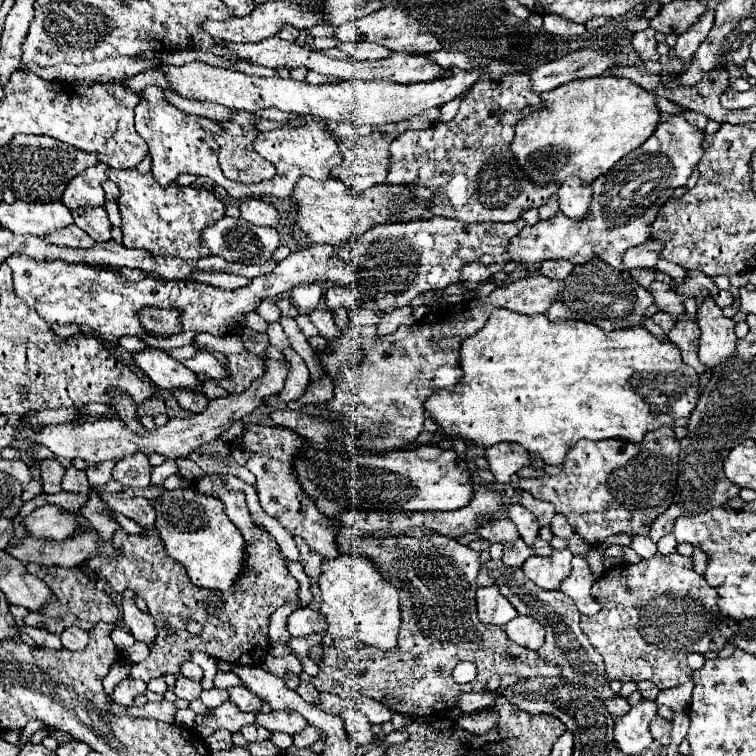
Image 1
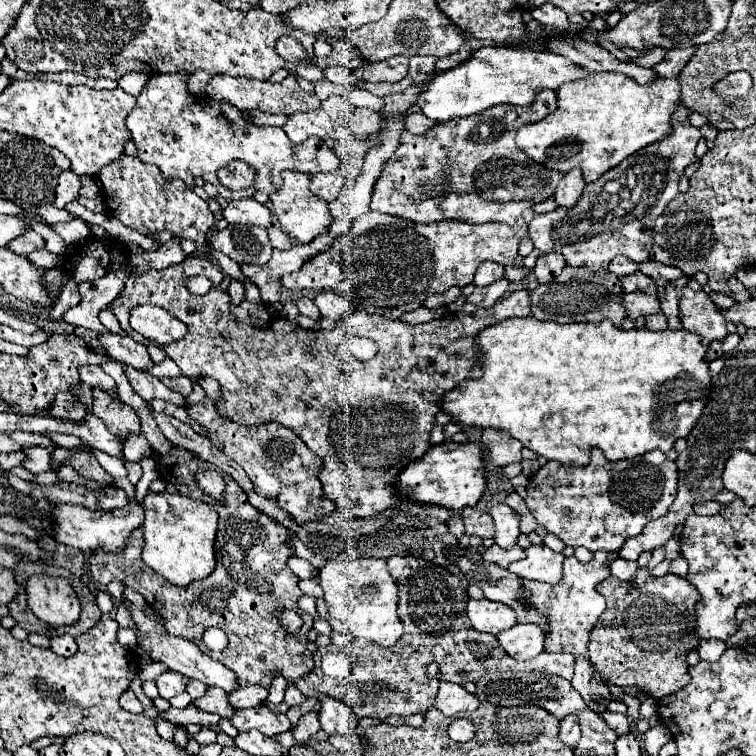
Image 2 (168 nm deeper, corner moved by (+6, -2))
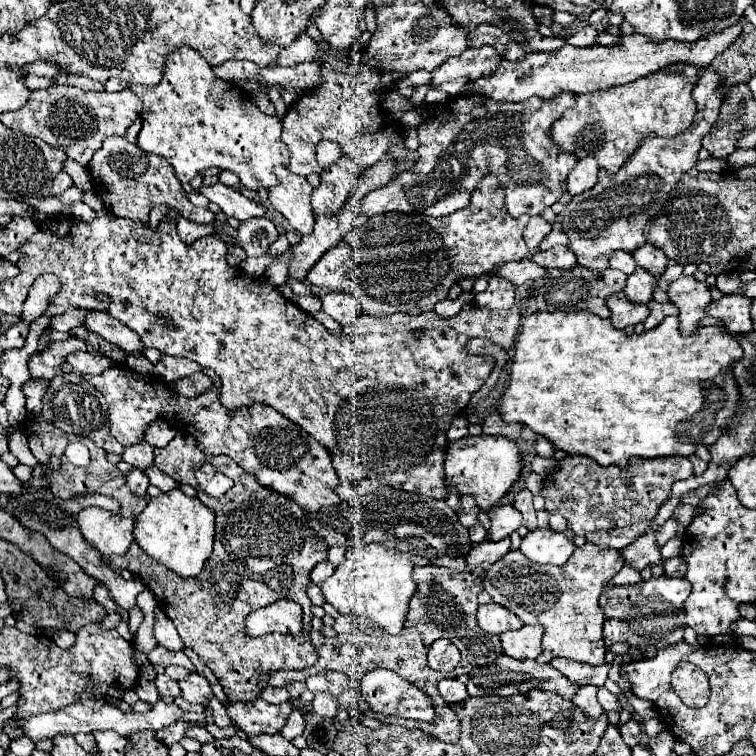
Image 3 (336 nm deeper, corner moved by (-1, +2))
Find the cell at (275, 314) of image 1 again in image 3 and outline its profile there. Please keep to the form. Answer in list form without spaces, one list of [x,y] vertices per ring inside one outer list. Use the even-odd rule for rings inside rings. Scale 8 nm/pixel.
[[[126,137],[104,139],[102,149],[98,149],[90,161],[90,175],[94,181],[94,189],[98,189],[106,209],[112,211],[116,217],[128,217],[138,223],[148,223],[148,215],[154,205],[168,205],[188,221],[202,225],[214,223],[214,213],[208,207],[200,209],[190,203],[190,199],[182,189],[182,183],[174,175],[174,167],[170,167],[170,163],[164,157],[142,151]],[[120,171],[142,171],[142,173],[136,177],[124,177],[120,175]]]

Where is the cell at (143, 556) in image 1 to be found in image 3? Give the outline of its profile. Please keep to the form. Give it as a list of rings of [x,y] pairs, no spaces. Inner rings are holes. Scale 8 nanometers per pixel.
[[[178,431],[166,447],[156,447],[154,451],[154,463],[158,469],[170,475],[176,483],[192,485],[198,491],[200,501],[216,511],[214,551],[206,561],[204,571],[194,579],[182,579],[168,567],[162,567],[162,563],[144,555],[144,551],[136,543],[132,543],[122,557],[110,557],[108,561],[118,571],[128,569],[130,573],[140,575],[146,587],[156,595],[158,605],[176,625],[184,645],[198,653],[198,657],[226,687],[230,703],[250,701],[268,687],[268,681],[258,681],[262,673],[268,673],[270,677],[272,673],[282,669],[306,669],[318,659],[318,653],[310,645],[312,601],[306,595],[306,587],[310,583],[312,567],[320,561],[326,561],[328,547],[306,525],[302,507],[298,507],[290,497],[276,491],[272,493],[270,489],[258,485],[254,475],[242,471],[242,467],[238,467],[234,459],[226,455],[210,457],[210,463],[218,467],[218,471],[228,475],[234,481],[234,487],[220,499],[200,491],[192,469],[200,467],[204,461],[208,461],[208,457],[202,455],[198,441],[190,439],[190,435],[186,435],[184,431]],[[278,599],[292,599],[302,605],[302,637],[306,641],[304,645],[260,643],[258,639],[250,639],[244,633],[244,621],[248,613]]]

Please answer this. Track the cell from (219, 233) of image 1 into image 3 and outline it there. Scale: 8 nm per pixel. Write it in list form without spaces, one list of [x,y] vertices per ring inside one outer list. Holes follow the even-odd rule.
[[[266,217],[248,219],[238,227],[236,243],[248,253],[248,257],[258,257],[268,253],[270,245],[278,239],[276,225]]]

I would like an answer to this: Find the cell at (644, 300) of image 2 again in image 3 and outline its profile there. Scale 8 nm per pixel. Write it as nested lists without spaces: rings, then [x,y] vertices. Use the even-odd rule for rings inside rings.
[[[622,291],[610,295],[610,299],[606,303],[608,303],[610,311],[612,311],[610,321],[612,321],[612,325],[616,329],[624,329],[628,325],[642,323],[648,317],[648,313],[650,313],[648,305],[630,303],[630,299],[626,299],[626,295],[622,295]]]

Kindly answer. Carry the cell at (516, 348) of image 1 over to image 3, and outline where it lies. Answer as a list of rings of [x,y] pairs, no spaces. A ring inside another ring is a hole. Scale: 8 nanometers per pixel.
[[[588,311],[580,313],[532,313],[524,319],[524,325],[518,329],[518,341],[514,345],[514,359],[510,363],[510,385],[506,387],[504,395],[498,401],[498,411],[504,421],[516,421],[526,427],[530,427],[534,433],[546,437],[556,449],[564,451],[566,455],[584,455],[594,459],[600,465],[618,465],[626,467],[630,457],[662,457],[662,455],[682,455],[688,457],[694,453],[694,447],[698,443],[708,443],[708,437],[714,433],[714,441],[718,439],[720,431],[728,425],[728,419],[738,409],[738,389],[736,381],[730,373],[732,361],[742,357],[740,343],[730,335],[724,333],[722,327],[702,327],[702,331],[696,331],[694,335],[684,337],[680,333],[680,323],[676,317],[666,317],[658,327],[644,331],[640,335],[632,333],[626,335],[624,331],[616,329],[610,319],[600,319],[598,315],[590,315]],[[712,395],[712,403],[704,397]]]

